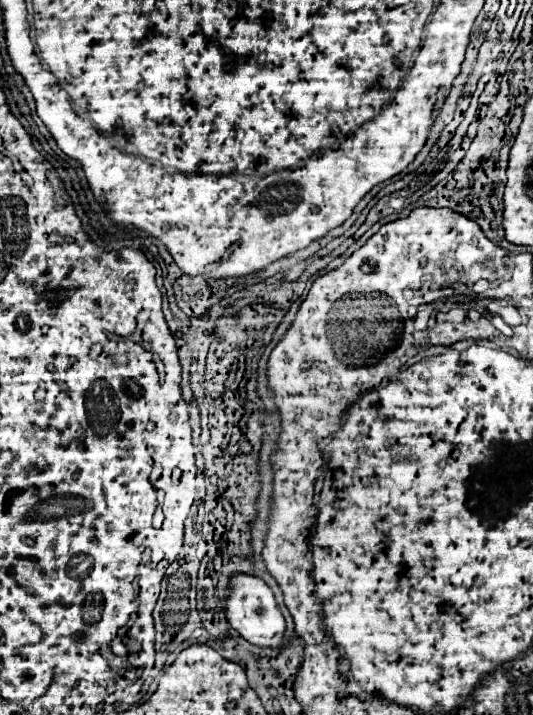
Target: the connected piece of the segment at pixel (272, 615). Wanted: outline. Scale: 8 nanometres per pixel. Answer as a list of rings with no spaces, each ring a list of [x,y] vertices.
[[[238,572],[238,574],[230,576],[228,596],[226,596],[224,604],[226,604],[228,624],[242,638],[246,638],[248,642],[252,642],[256,646],[270,646],[270,648],[282,646],[282,636],[284,636],[284,628],[286,628],[284,616],[280,614],[280,610],[276,606],[276,600],[274,600],[274,594],[264,580],[254,578],[250,574],[244,574],[244,572]]]

